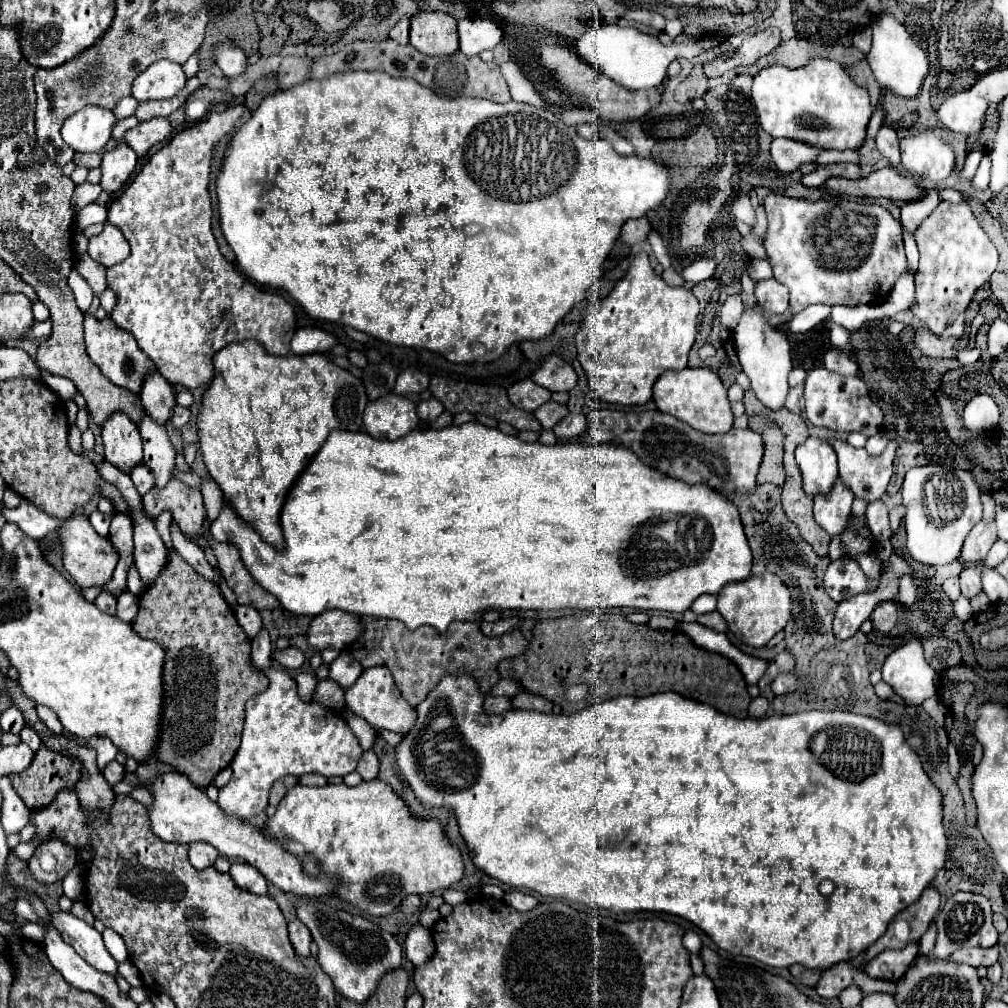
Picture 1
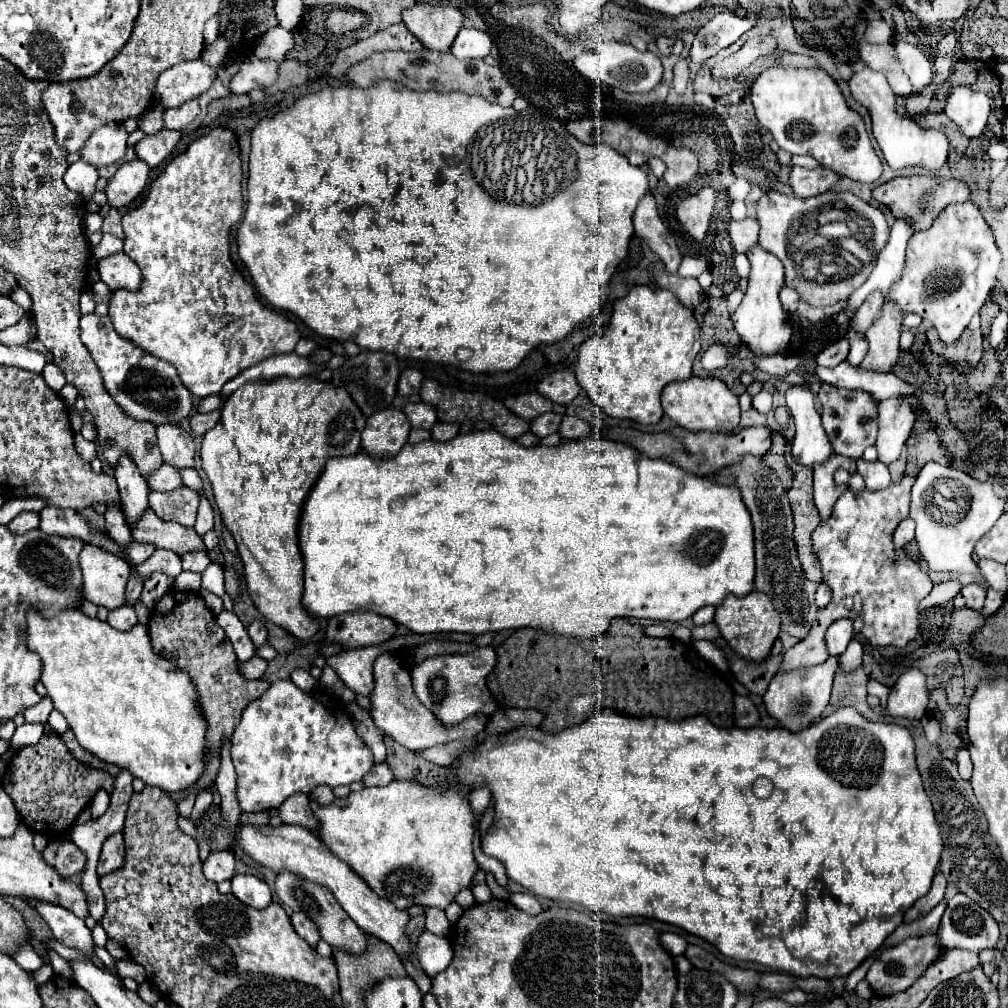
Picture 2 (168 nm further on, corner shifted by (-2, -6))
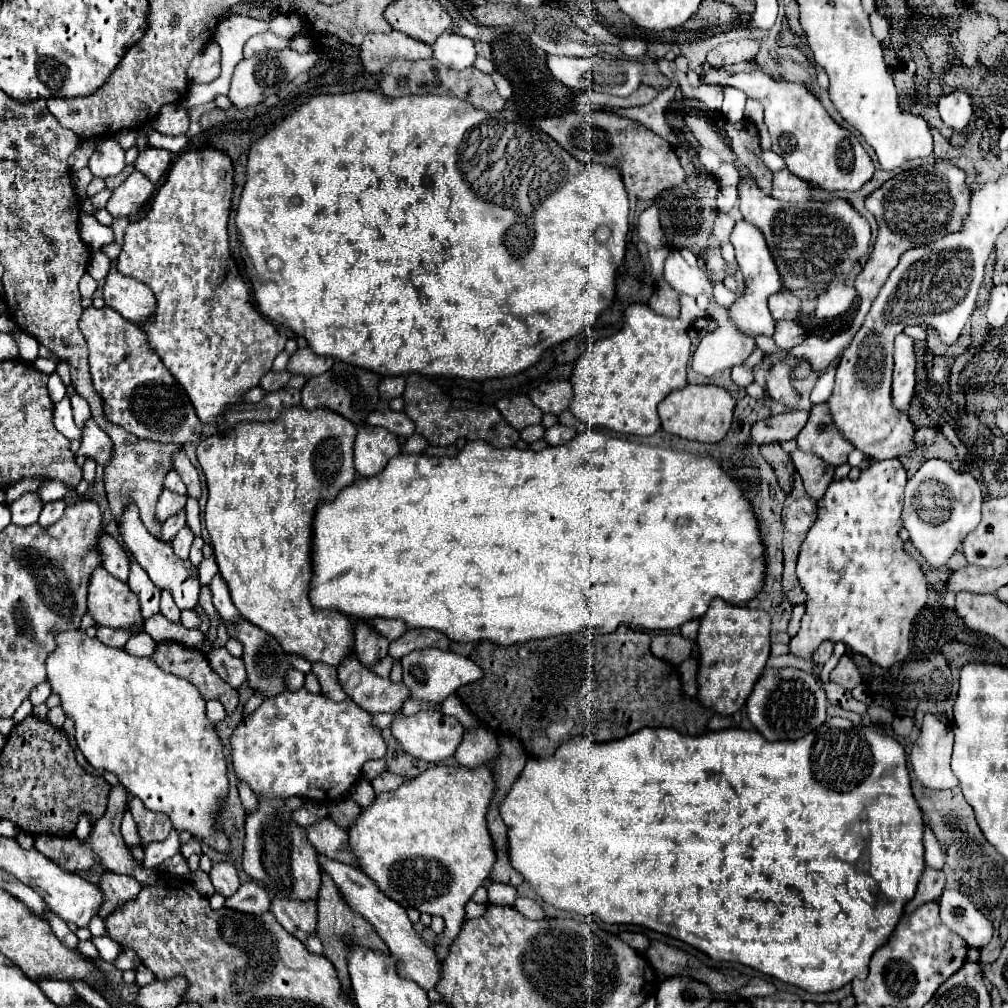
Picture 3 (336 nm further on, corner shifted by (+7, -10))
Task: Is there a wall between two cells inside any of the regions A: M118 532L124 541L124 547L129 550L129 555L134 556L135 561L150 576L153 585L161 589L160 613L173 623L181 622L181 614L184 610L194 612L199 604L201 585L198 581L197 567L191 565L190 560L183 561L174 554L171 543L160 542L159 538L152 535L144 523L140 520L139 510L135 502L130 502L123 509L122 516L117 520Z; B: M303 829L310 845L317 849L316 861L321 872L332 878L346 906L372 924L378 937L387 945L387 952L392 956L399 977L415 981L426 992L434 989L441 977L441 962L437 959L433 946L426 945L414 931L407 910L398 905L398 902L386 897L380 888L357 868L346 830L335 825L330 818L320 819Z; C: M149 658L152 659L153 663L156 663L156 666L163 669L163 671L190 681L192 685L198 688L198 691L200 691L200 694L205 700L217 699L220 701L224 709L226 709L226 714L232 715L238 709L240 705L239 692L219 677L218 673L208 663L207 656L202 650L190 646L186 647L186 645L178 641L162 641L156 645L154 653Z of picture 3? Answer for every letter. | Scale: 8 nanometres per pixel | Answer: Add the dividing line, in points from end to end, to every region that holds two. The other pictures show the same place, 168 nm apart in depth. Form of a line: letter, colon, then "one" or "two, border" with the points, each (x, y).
A: two, border (161, 590), (163, 588), (166, 589), (171, 594), (173, 602), (181, 612)
B: two, border (317, 853), (319, 852), (329, 858), (356, 866)
C: one

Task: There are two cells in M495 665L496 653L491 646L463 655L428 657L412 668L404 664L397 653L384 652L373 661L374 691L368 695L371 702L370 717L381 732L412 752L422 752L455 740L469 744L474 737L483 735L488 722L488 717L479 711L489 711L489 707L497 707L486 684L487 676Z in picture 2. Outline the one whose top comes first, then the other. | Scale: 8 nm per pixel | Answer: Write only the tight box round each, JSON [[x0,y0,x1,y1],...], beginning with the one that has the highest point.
[[410,646,497,725],[369,652,488,752]]

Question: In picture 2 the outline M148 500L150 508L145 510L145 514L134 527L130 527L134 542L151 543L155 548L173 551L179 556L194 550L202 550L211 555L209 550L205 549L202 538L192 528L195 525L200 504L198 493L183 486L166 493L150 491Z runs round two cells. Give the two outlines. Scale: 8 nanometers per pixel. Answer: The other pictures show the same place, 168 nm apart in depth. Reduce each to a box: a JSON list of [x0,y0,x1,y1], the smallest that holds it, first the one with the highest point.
[[148,486,200,528],[130,508,211,556]]

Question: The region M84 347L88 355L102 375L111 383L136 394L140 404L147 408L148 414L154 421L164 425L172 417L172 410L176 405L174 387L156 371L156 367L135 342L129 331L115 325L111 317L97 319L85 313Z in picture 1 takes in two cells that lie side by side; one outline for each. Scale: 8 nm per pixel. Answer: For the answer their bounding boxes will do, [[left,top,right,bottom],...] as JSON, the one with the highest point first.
[[84,313,156,394],[137,371,176,425]]

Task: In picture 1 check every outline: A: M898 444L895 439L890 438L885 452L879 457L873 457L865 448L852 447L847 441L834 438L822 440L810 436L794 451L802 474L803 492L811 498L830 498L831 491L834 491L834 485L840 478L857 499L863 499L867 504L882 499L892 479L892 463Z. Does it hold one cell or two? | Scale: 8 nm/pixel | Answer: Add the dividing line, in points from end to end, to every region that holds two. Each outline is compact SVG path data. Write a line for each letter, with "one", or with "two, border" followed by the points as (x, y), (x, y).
A: two, border (823, 441), (836, 455), (839, 477)

